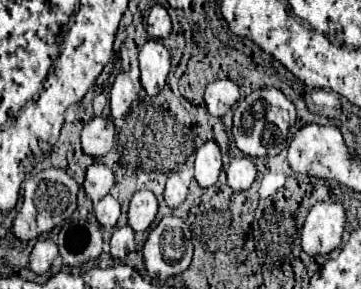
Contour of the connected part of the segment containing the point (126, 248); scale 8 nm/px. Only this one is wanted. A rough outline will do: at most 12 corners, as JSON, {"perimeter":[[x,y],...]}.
{"perimeter":[[130,226],[116,228],[110,238],[110,254],[124,260],[136,248]]}

